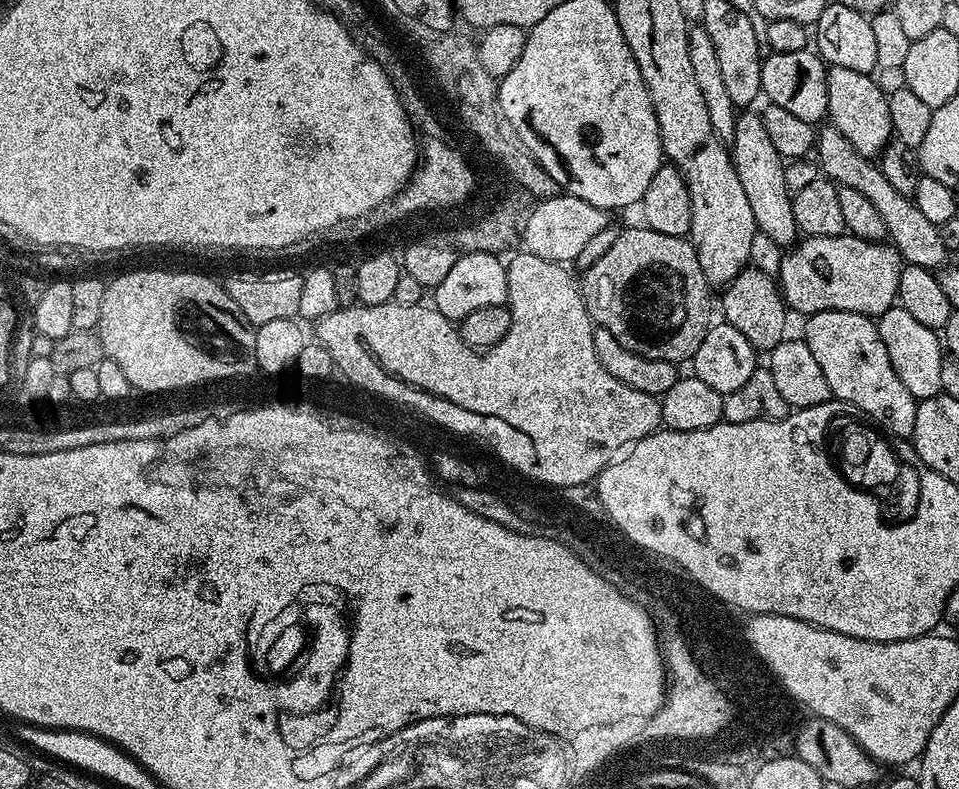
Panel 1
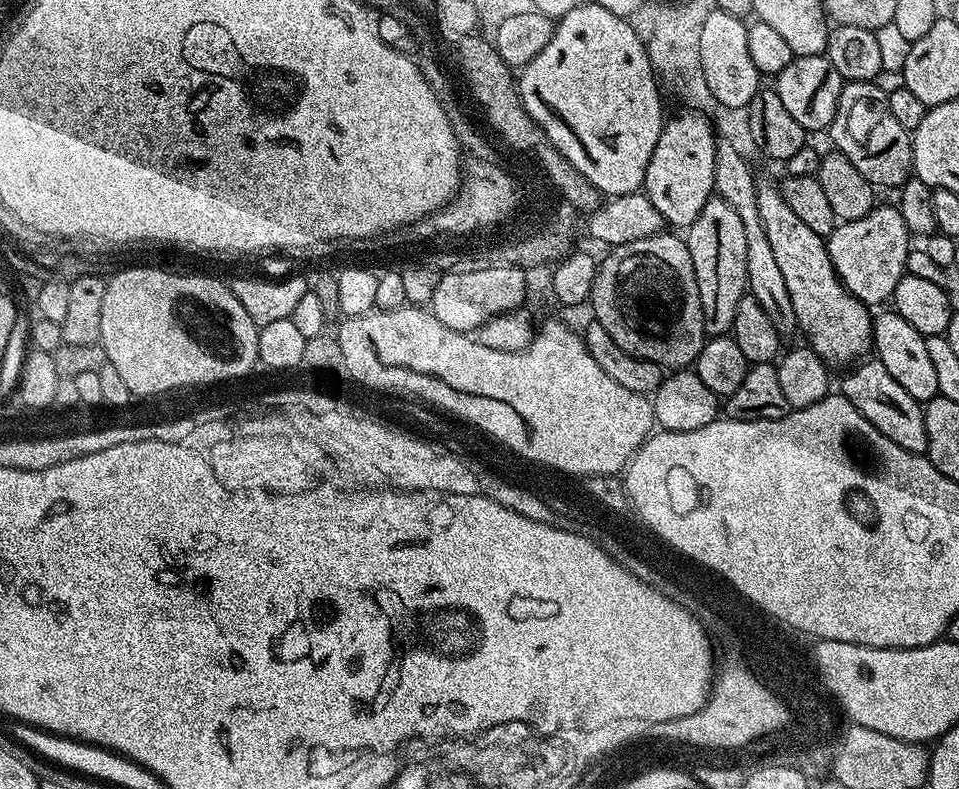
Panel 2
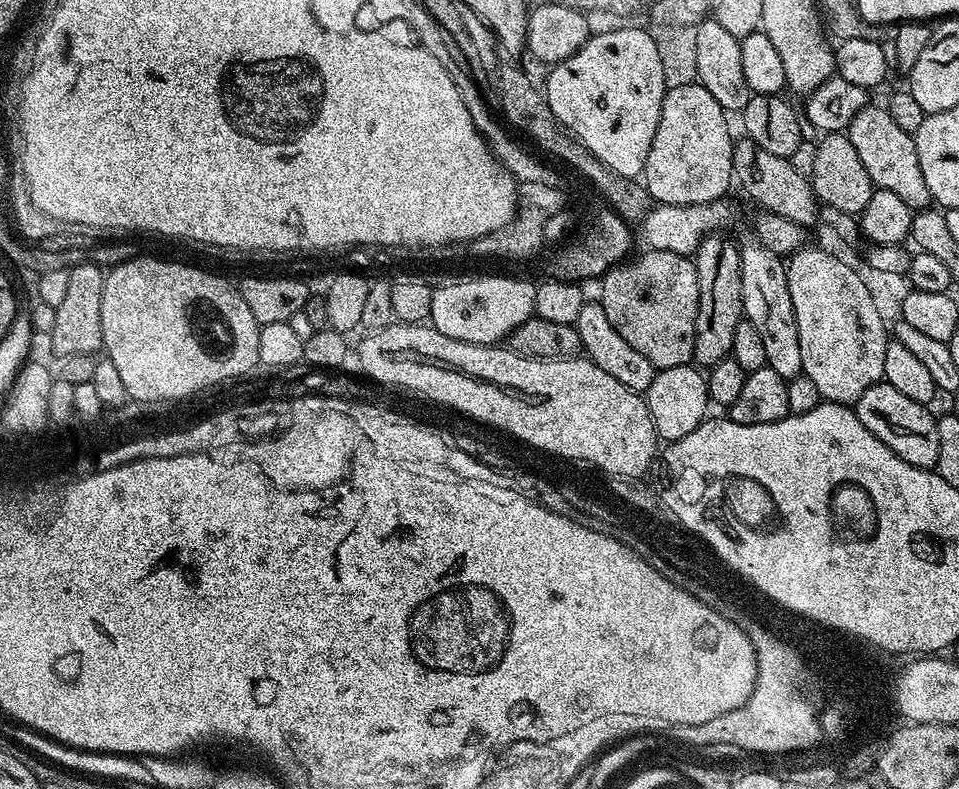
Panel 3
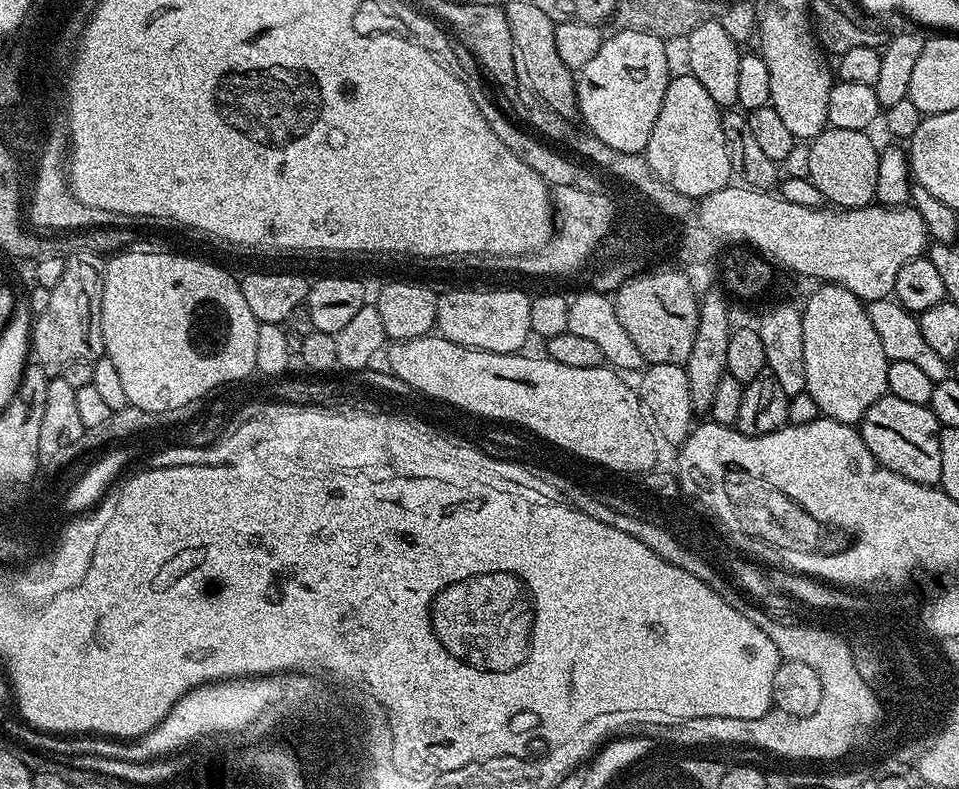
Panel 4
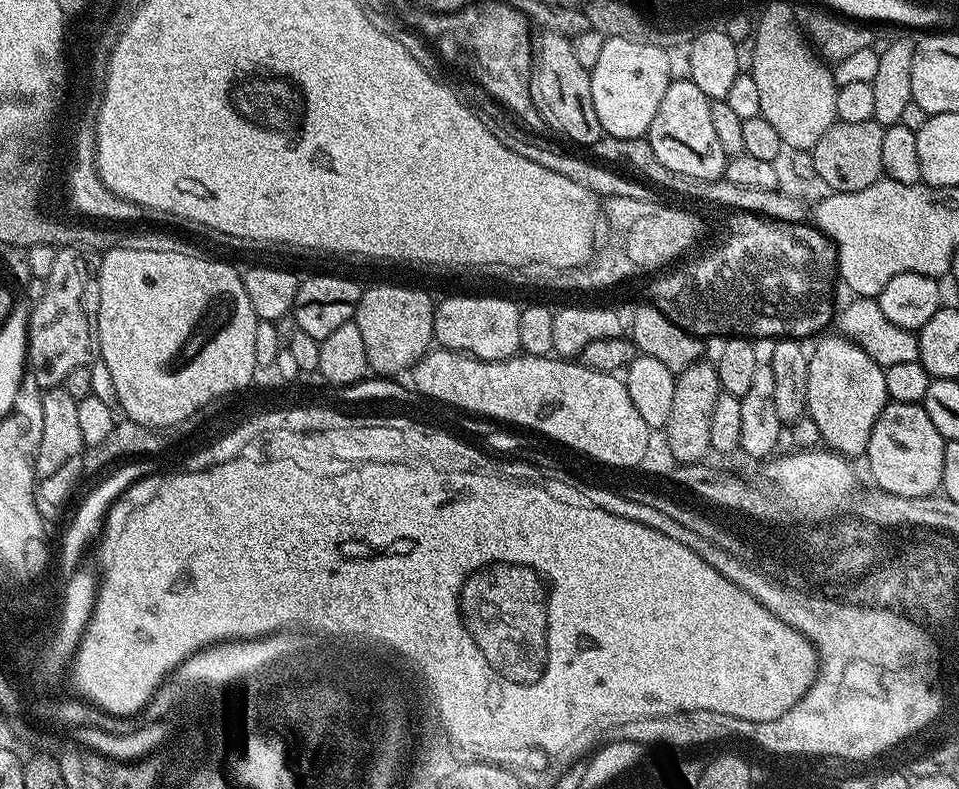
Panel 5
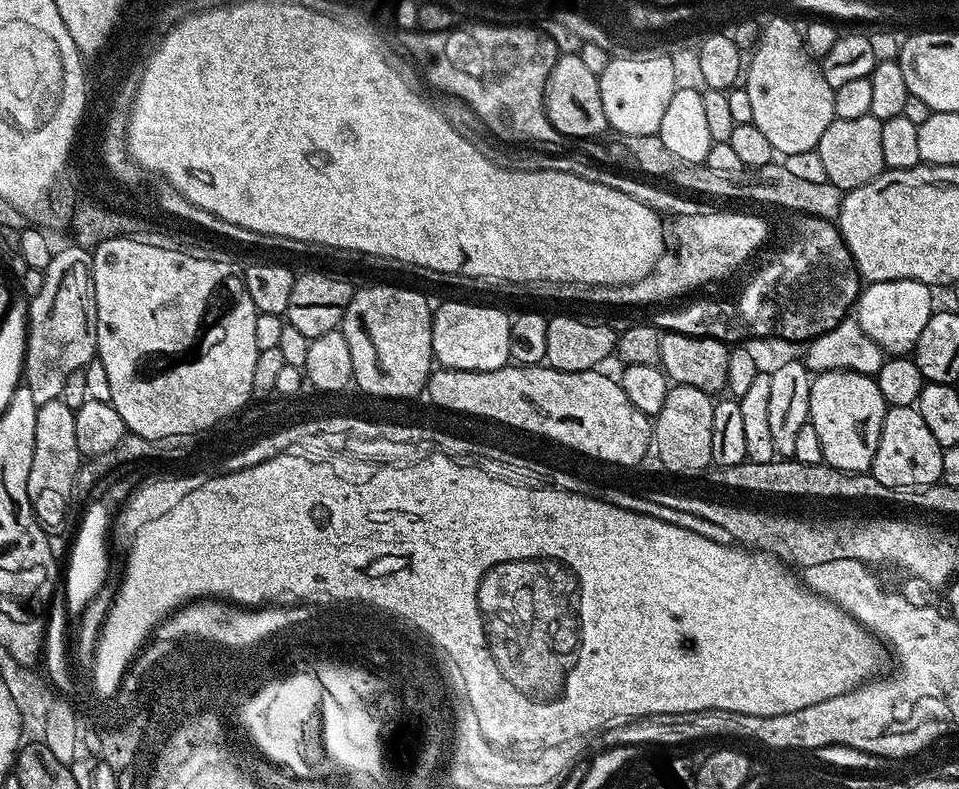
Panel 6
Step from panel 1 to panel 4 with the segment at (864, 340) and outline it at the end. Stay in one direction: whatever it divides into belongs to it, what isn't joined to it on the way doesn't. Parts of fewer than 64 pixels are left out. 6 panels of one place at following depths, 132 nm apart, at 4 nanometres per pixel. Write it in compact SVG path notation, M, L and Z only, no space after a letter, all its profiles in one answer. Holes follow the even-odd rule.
M886 395L878 402L874 402L870 410L866 410L866 414L859 422L858 431L860 437L866 442L870 454L874 454L876 461L889 468L891 472L902 474L902 478L910 478L919 484L939 485L942 474L942 446L940 445L942 425L929 405L914 406L914 402L902 402L902 398Z

